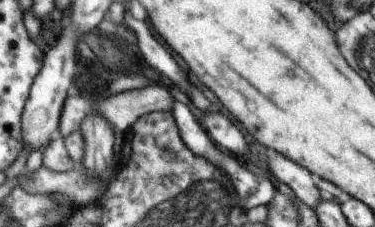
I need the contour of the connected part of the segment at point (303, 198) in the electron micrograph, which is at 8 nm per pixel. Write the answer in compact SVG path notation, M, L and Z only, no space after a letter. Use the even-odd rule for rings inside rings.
M276 156L274 160L266 160L268 171L278 180L284 182L294 193L295 199L301 207L311 211L316 202L324 197L322 193L312 184L312 176L300 168L298 164L286 160L284 156Z

